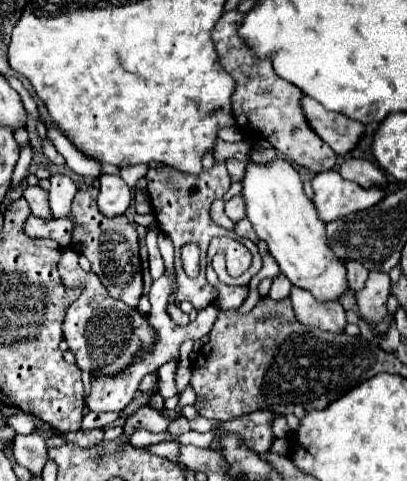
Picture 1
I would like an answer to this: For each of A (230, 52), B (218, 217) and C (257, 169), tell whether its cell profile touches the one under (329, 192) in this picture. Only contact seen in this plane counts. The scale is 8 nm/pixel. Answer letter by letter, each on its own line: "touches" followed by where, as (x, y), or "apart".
A: touches (322, 170)
B: apart
C: touches (316, 211)

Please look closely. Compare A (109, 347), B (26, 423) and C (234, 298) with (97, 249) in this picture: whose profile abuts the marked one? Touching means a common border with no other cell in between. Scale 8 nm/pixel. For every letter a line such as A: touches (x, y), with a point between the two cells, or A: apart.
A: touches (109, 293)
B: apart
C: apart

